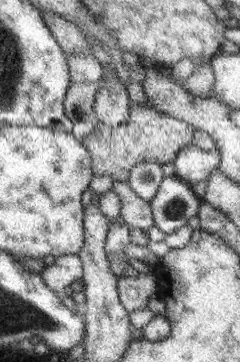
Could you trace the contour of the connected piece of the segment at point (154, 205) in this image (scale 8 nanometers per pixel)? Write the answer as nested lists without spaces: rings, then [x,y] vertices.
[[[174,175],[164,176],[149,202],[153,225],[163,234],[170,234],[197,216],[199,204],[189,184]]]

